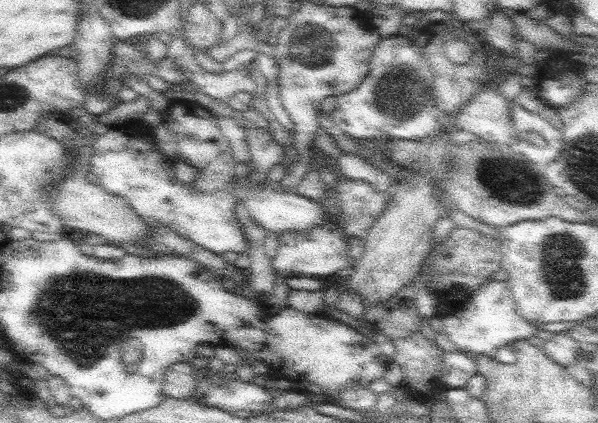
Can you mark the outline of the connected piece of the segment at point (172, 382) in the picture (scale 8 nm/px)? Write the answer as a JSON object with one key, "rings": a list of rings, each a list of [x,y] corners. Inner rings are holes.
{"rings":[[[187,362],[170,366],[164,378],[164,394],[175,400],[189,400],[196,389],[195,376],[194,367]]]}

